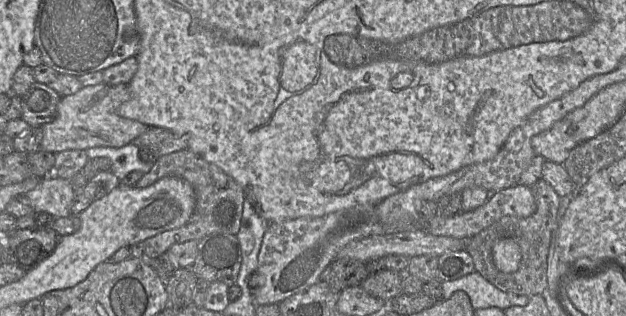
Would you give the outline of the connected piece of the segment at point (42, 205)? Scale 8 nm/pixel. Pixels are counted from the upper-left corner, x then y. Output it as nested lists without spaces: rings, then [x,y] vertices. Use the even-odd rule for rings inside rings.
[[[50,175],[25,195],[30,200],[34,212],[45,212],[55,218],[71,216],[75,191],[69,180]]]

